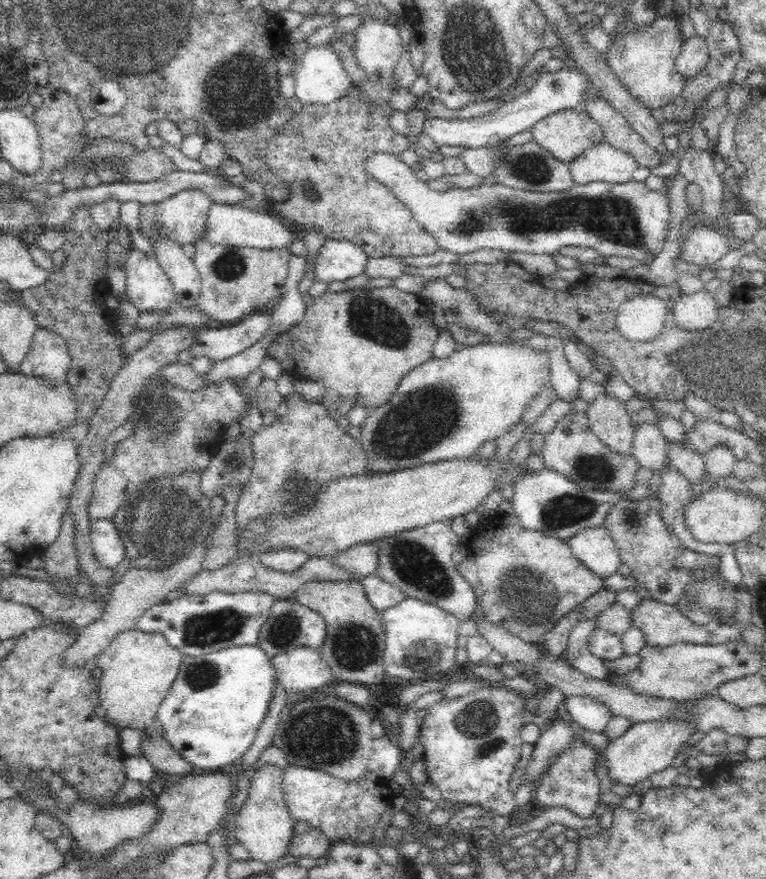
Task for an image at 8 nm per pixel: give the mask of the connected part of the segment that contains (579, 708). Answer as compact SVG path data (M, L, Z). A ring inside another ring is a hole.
M586 695L567 696L563 703L571 718L591 732L603 734L606 723L614 716L606 705Z

